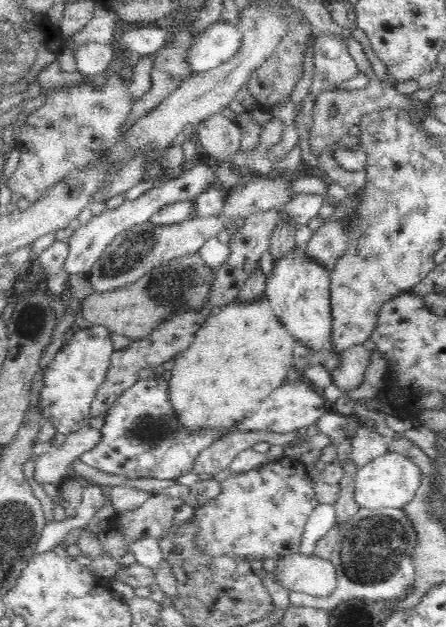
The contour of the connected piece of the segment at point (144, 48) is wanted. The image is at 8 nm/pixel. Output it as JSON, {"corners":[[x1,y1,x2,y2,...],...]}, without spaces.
{"corners":[[151,25,121,34,117,41,140,55,148,55,163,49,169,38,171,38,171,34,166,31,166,28]]}

